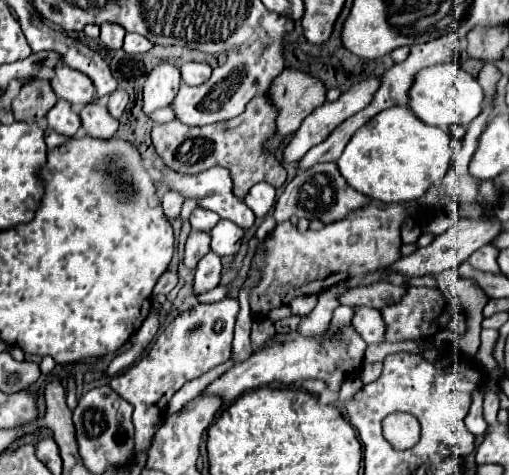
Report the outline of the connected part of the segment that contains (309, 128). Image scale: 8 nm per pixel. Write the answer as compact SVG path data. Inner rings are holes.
M379 76L363 78L363 80L359 80L355 86L351 86L347 92L343 92L343 94L339 96L339 100L335 100L335 102L325 102L323 106L315 108L315 110L303 120L301 128L295 132L293 140L291 140L289 146L285 148L285 152L283 152L285 162L299 162L299 158L301 158L309 148L313 148L315 144L323 142L323 140L325 140L325 138L327 138L341 122L345 122L347 118L351 118L353 114L357 114L359 110L363 110L363 108L367 106L367 102L371 102L371 98L373 98L375 90L379 88L379 84L381 84Z

